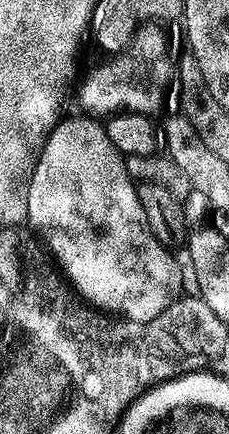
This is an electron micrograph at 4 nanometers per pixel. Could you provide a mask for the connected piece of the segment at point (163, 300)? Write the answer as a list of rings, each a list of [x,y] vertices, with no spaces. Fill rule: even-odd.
[[[64,118],[56,123],[44,143],[29,185],[27,223],[53,256],[66,282],[92,308],[132,323],[148,323],[182,292],[183,271],[171,256],[174,254],[153,237],[149,221],[145,221],[145,209],[141,209],[136,180],[127,171],[126,158],[109,141],[106,126],[98,118],[83,118],[87,119]]]

